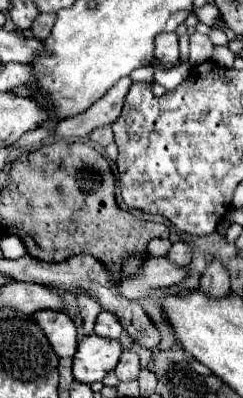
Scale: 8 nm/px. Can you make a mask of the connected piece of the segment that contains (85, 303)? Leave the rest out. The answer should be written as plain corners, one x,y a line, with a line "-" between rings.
85,293
77,295
77,305
79,305
81,317
83,317
83,333
91,335
93,325
95,325
95,317
101,313
101,307
91,297
85,297

